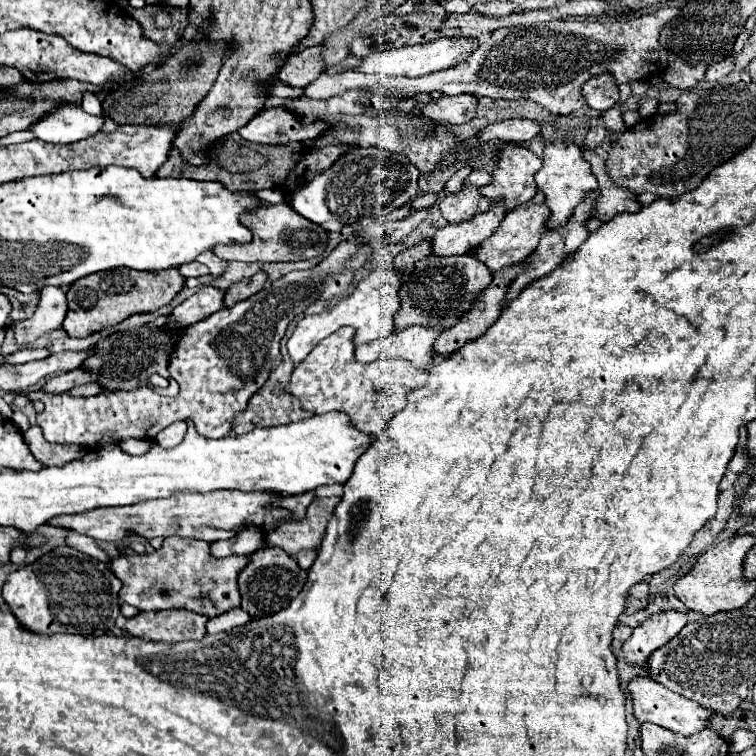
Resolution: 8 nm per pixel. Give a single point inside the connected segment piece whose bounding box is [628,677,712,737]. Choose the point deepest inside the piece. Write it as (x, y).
(652, 702)

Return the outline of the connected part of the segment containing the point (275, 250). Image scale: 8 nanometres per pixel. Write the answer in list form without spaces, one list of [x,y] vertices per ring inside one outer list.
[[[262,205],[254,211],[246,211],[242,215],[242,223],[250,227],[252,241],[248,245],[218,245],[214,247],[214,255],[224,261],[244,261],[244,263],[266,263],[266,261],[302,261],[312,259],[324,253],[326,247],[326,231],[320,225],[298,215],[290,205]]]

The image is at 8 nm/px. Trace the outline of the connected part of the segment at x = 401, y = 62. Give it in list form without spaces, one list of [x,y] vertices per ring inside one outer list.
[[[436,39],[430,41],[426,45],[412,45],[412,47],[400,47],[400,49],[384,49],[384,51],[376,51],[374,55],[368,55],[362,59],[362,63],[358,67],[354,67],[352,71],[358,73],[380,73],[380,75],[402,75],[402,77],[422,77],[428,73],[436,73],[442,69],[452,67],[458,57],[466,57],[470,55],[474,49],[478,47],[476,39]]]

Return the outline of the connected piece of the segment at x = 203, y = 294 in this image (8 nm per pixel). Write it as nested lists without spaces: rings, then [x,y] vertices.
[[[200,287],[198,293],[188,297],[168,315],[166,327],[170,327],[170,331],[174,331],[174,323],[182,323],[182,327],[190,327],[190,325],[210,317],[212,313],[222,309],[222,297],[224,297],[224,293],[220,289]]]

